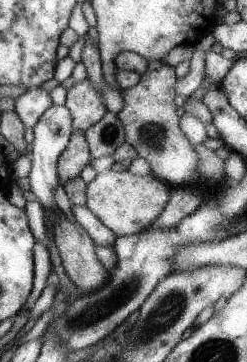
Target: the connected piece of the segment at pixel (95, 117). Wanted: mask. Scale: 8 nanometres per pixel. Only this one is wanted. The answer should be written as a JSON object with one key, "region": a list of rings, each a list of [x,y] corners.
{"region":[[[88,77],[68,90],[64,105],[71,112],[73,131],[87,131],[108,111],[100,92]]]}

